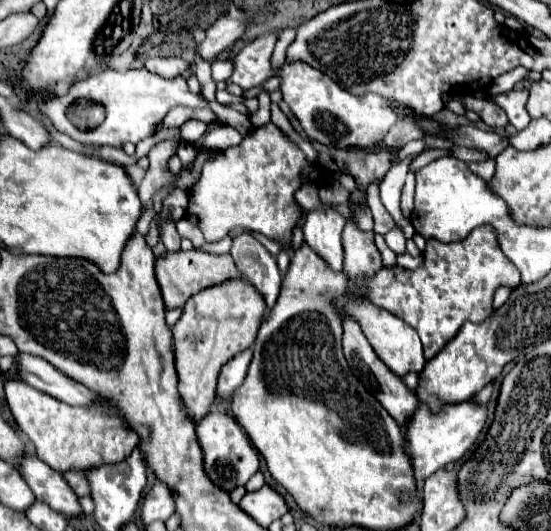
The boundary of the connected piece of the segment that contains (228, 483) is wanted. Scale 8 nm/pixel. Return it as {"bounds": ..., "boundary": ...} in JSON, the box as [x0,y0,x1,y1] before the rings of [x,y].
{"bounds":[196,412,258,492],"boundary":[[[222,412],[208,414],[208,418],[198,422],[196,436],[204,454],[204,472],[224,492],[232,492],[236,486],[244,486],[258,472],[258,454],[232,416]]]}

